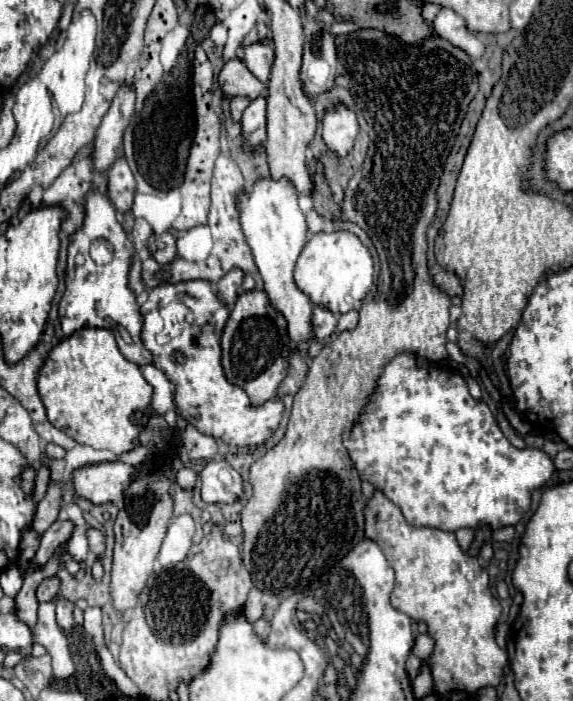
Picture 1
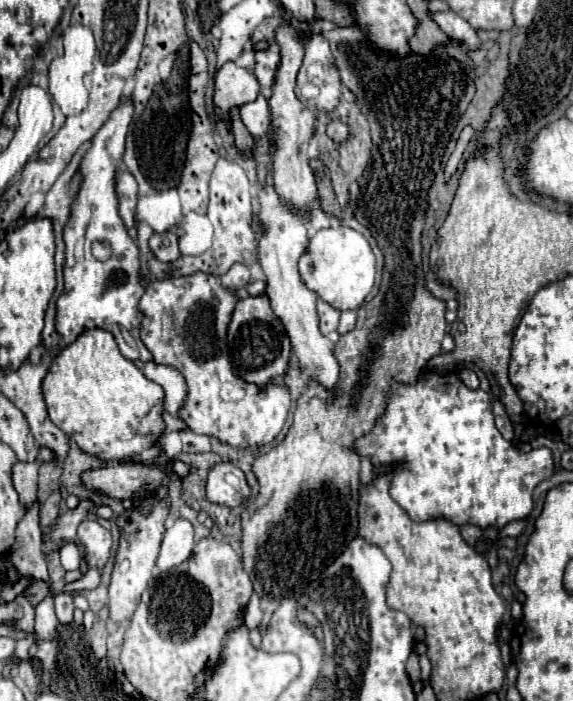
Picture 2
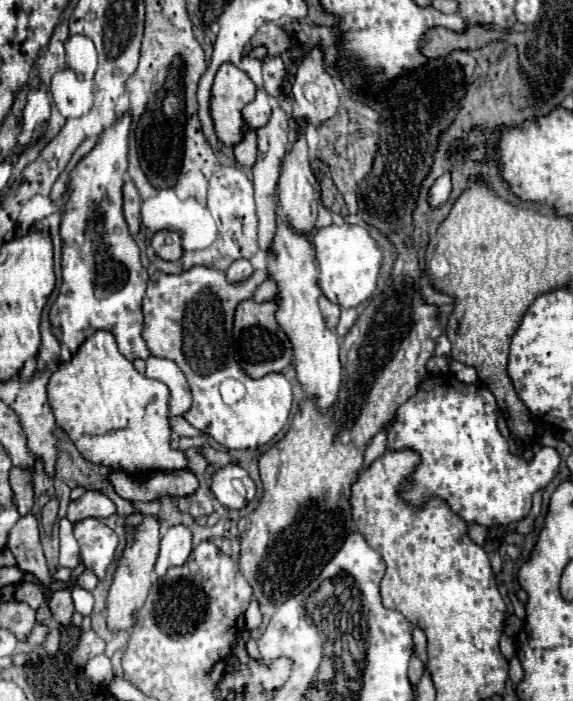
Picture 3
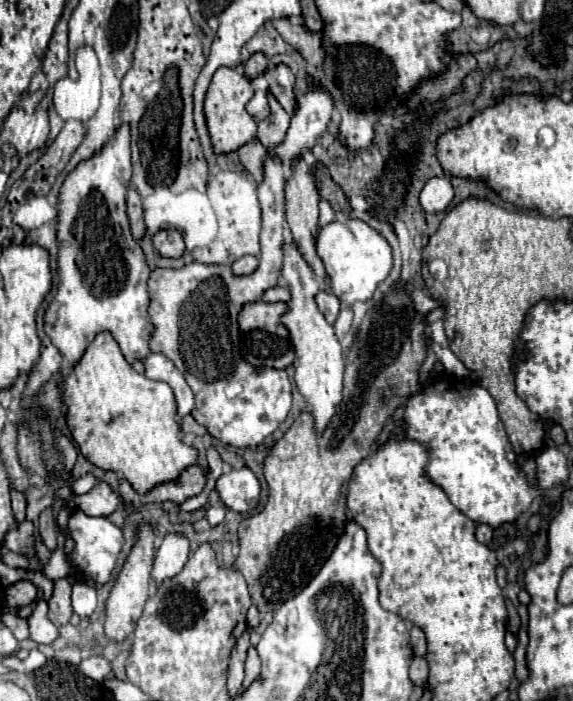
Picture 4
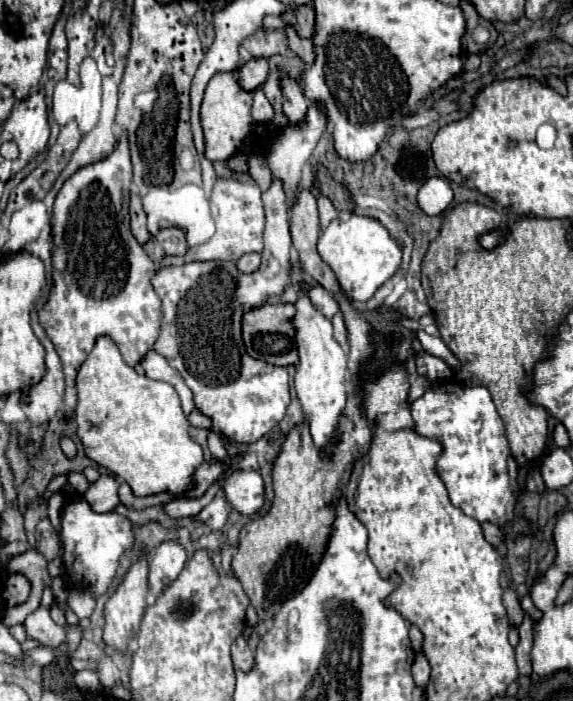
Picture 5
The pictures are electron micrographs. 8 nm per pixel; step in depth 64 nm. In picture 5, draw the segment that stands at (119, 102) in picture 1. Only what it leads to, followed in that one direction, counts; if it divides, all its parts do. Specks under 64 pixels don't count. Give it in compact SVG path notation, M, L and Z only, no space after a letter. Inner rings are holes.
M122 132L114 150L88 166L82 166L76 174L72 174L64 186L60 188L54 202L54 222L52 222L52 240L54 240L54 288L46 306L40 310L40 324L46 330L46 336L52 340L56 352L62 358L64 374L66 374L66 416L74 414L76 406L76 388L74 378L80 364L86 360L98 336L110 336L120 348L128 366L140 362L148 350L152 350L158 332L160 332L160 298L156 296L150 278L156 268L142 246L130 232L130 216L128 216L128 196L132 182L132 162L128 150L128 134Z

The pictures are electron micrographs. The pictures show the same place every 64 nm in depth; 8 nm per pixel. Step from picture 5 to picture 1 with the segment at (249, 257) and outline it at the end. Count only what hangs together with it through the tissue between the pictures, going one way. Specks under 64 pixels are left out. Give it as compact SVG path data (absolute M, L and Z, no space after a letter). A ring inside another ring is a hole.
M232 270L224 278L220 278L220 282L216 284L216 294L226 306L232 306L236 302L236 296L238 296L238 286L236 284L242 282L242 278L244 278L244 272Z

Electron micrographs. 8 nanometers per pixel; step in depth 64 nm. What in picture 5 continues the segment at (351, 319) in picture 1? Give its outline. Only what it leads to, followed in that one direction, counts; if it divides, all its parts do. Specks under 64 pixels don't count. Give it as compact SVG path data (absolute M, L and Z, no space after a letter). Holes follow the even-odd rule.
M338 312L338 314L332 318L332 324L334 324L334 338L336 338L340 344L346 344L346 342L348 342L348 330L346 330L346 322L344 322L344 314Z

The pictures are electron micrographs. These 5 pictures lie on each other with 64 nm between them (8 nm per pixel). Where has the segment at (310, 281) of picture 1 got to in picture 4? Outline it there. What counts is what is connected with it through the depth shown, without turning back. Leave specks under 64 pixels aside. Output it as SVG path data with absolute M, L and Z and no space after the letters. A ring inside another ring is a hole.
M348 220L344 224L330 222L328 226L320 228L316 238L316 250L326 266L326 278L324 278L326 292L324 290L318 292L316 304L324 314L324 318L328 320L328 324L336 322L340 302L344 306L352 306L358 300L362 302L370 300L376 286L388 276L392 268L392 250L388 242L362 220Z

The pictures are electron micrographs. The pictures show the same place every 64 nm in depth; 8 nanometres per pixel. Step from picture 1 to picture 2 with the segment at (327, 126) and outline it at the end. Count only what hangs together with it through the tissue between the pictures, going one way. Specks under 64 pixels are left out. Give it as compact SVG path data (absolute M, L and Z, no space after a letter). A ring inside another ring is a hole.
M332 120L326 128L326 134L328 134L330 140L334 140L334 144L340 146L348 138L352 138L352 128L350 128L350 124L346 124L342 120Z

